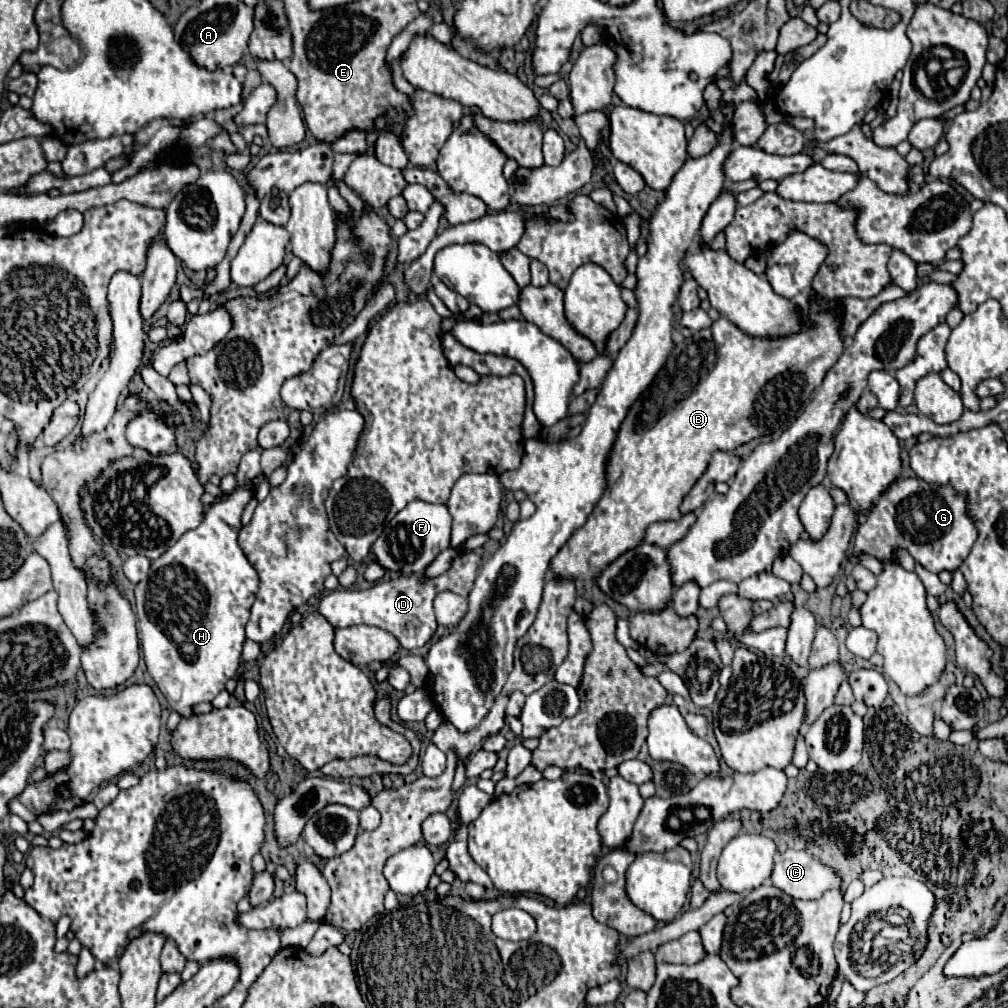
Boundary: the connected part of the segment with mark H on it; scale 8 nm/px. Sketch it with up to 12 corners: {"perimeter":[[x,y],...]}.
{"perimeter":[[230,488],[135,586],[147,672],[181,716],[241,664],[257,572]]}

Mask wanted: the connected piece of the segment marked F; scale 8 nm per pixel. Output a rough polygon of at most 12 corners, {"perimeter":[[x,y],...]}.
{"perimeter":[[413,500],[375,540],[385,570],[421,574],[451,544],[443,504]]}

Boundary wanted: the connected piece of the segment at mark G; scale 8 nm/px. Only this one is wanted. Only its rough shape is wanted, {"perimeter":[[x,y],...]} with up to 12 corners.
{"perimeter":[[903,478],[857,526],[853,552],[903,546],[957,570],[977,536],[967,494]]}

